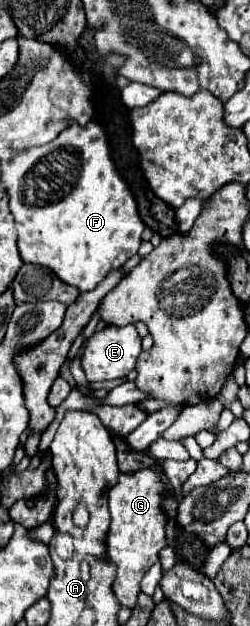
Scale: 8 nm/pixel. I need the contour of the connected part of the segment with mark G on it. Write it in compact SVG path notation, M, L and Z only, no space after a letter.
M152 469L120 473L118 483L108 491L108 507L112 521L106 533L106 561L116 565L116 579L112 583L112 589L120 607L136 607L140 581L146 571L158 561L160 549L166 547L166 513L162 509L162 495L164 485L160 485L160 479Z

